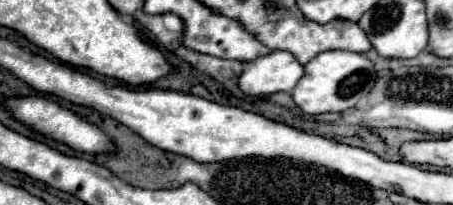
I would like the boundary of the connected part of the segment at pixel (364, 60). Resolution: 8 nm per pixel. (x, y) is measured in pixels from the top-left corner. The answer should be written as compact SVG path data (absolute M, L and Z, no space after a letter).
M324 51L306 65L306 73L298 81L292 95L296 105L304 113L310 115L328 111L340 113L352 109L358 101L362 101L370 93L374 83L376 83L376 67L366 55L354 51Z

